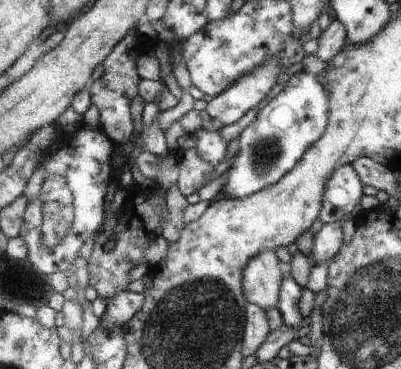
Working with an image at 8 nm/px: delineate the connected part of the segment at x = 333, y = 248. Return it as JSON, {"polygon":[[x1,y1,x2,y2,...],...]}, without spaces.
{"polygon":[[343,222,324,224,322,229,313,235,311,250,312,265,316,266,327,262,338,254,343,245,341,226]]}

